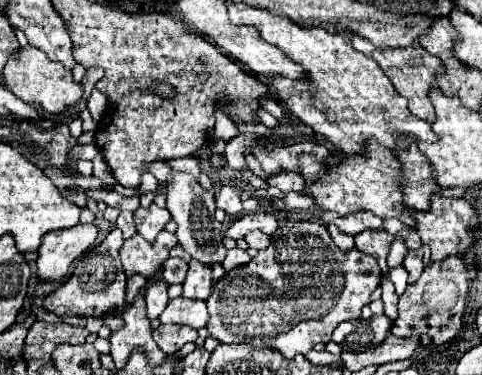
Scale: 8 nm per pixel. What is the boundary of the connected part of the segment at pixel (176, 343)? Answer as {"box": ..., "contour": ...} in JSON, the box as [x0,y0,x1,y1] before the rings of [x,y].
{"box":[154,325,198,355],"contour":[[[160,325],[154,331],[154,341],[166,355],[176,353],[188,341],[196,341],[196,337],[198,333],[194,329],[176,329],[176,325]]]}

